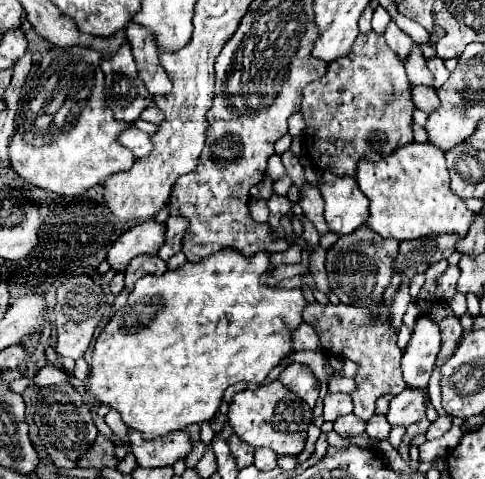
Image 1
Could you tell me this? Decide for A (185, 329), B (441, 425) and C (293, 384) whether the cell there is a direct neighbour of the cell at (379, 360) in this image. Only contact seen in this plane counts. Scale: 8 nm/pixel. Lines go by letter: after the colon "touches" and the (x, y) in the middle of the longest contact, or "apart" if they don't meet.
A: touches (302, 312)
B: apart
C: apart

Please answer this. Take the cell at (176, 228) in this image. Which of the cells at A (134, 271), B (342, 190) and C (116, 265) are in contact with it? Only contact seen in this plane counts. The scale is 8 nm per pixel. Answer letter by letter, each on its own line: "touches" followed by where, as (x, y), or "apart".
A: touches (161, 257)
B: apart
C: touches (162, 239)

